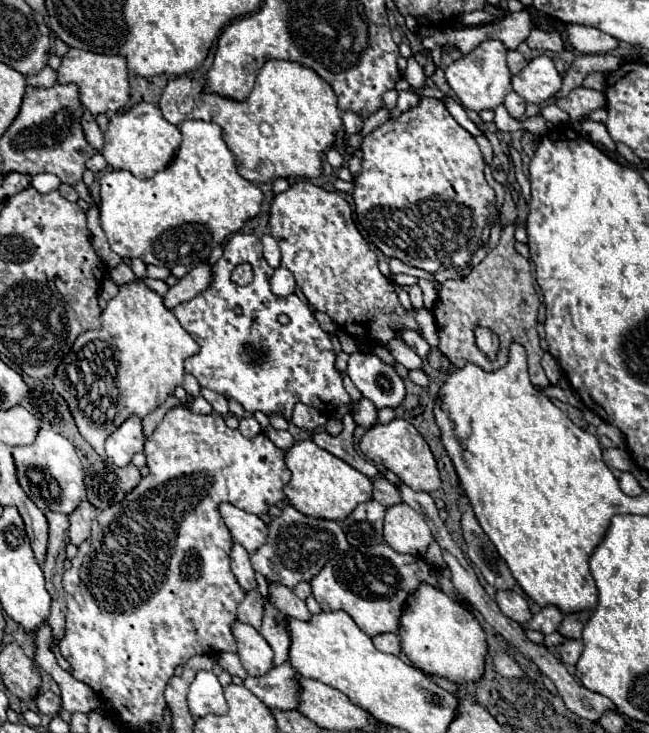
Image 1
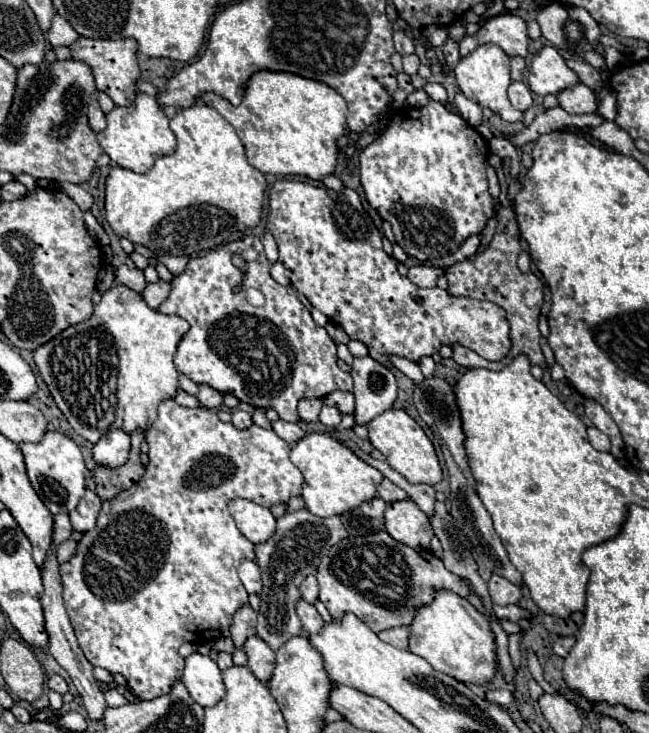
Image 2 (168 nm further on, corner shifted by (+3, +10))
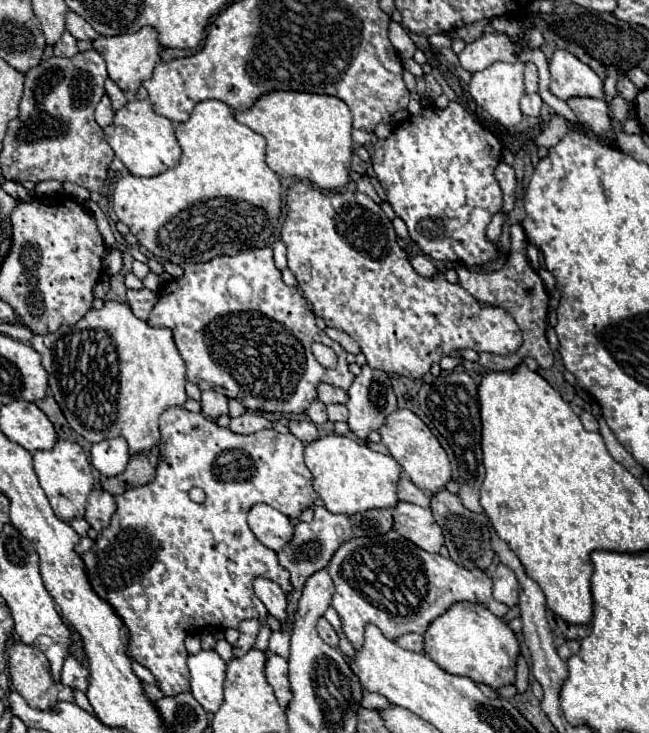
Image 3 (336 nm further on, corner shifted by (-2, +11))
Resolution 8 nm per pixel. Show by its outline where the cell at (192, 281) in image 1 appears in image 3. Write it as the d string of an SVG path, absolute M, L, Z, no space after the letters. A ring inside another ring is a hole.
M127 290L127 304L131 306L133 314L141 320L147 320L149 318L149 312L153 310L153 306L157 304L159 300L159 294L153 292L153 290Z

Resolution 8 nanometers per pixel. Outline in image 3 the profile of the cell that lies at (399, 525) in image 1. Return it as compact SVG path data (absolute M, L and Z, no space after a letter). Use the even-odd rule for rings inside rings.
M397 502L393 508L393 520L393 528L425 552L439 552L443 546L441 528L437 526L429 508L421 508L411 502Z

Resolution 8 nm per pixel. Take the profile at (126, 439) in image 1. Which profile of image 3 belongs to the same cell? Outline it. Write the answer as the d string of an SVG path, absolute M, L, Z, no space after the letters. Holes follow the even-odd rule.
M121 436L97 442L91 448L91 464L103 476L117 476L119 472L125 470L127 462L129 462L129 450L127 442Z

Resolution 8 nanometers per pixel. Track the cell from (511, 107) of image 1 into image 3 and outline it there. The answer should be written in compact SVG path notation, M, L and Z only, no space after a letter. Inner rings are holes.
M525 94L521 98L521 112L525 116L539 116L541 106L543 106L543 100L539 94Z

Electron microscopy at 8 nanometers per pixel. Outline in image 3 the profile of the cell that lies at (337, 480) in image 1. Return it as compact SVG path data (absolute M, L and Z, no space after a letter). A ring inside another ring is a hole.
M329 434L305 446L305 466L313 474L313 490L333 514L355 514L371 508L393 508L397 504L397 482L401 466L389 454L379 454L357 444L353 438Z

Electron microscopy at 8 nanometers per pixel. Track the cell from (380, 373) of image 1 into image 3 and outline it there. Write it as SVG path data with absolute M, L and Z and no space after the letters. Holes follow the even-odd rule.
M367 364L361 366L361 374L351 384L349 392L349 430L367 438L371 430L377 430L387 414L397 408L397 398L391 386L391 378L383 370L373 370Z

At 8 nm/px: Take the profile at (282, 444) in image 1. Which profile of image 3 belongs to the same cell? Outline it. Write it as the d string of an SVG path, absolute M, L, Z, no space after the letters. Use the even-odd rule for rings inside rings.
M291 420L289 422L289 432L295 438L299 438L303 444L309 444L309 442L313 442L313 440L319 438L317 426L313 422L309 422L309 420Z

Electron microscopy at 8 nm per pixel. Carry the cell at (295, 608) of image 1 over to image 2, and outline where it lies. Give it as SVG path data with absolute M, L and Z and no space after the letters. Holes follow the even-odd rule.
M298 601L298 617L302 619L302 629L308 633L308 635L316 635L316 633L320 633L322 631L322 627L324 627L324 621L322 621L322 617L320 617L320 613L316 611L316 607L314 605L310 605L310 603L306 603L306 601Z

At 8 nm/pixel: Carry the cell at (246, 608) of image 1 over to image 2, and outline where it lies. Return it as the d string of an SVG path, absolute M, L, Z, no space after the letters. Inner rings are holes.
M242 607L238 609L238 613L234 615L234 623L230 627L230 637L234 641L234 645L240 649L244 645L246 639L256 635L256 613L252 607Z

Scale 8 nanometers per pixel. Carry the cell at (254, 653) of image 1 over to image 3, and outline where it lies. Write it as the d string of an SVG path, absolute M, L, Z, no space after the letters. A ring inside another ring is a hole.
M269 652L267 662L265 662L265 678L273 686L279 706L287 708L287 704L291 700L291 688L289 688L289 680L287 680L287 660Z

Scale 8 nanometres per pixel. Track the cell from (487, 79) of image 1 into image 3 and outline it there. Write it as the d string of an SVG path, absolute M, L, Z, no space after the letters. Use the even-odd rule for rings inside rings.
M495 62L485 70L479 70L471 76L469 82L469 94L471 98L483 108L487 110L497 122L501 122L503 126L515 126L521 122L523 114L519 110L519 100L525 94L525 86L523 86L523 62L517 64L507 64L507 62Z

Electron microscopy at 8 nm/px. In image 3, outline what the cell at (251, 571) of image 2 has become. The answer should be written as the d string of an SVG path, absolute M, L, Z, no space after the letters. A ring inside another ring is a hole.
M257 576L253 582L253 590L257 594L257 598L265 604L265 608L269 610L269 614L273 614L277 620L285 620L285 592L279 588L279 584L275 584L273 580L267 580L263 576Z

